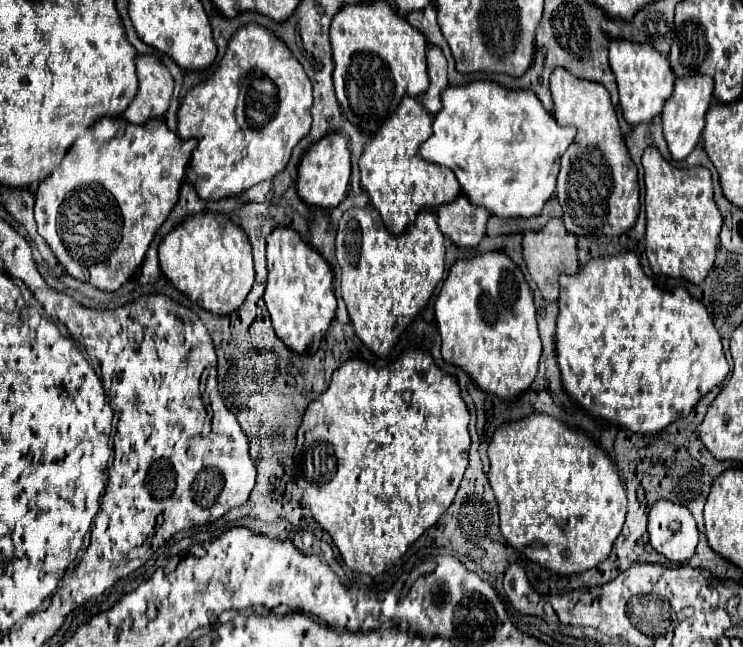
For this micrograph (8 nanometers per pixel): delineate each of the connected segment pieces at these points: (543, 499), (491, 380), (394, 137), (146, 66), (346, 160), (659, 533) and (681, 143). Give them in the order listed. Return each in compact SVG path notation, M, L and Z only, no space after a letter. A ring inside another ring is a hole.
M530 415L496 429L488 449L488 481L500 507L500 531L522 553L558 575L582 573L602 563L622 531L626 517L626 493L612 461L584 433L572 431L550 415Z
M492 251L456 261L434 309L444 361L462 367L482 391L514 399L532 385L542 353L536 307L522 271L506 253Z
M404 97L396 113L370 137L360 155L362 187L366 189L372 205L380 211L384 225L394 235L406 231L422 209L450 203L460 193L458 179L450 173L450 169L428 163L418 155L420 143L424 143L430 135L432 115L418 99Z
M140 55L136 67L140 87L124 117L134 125L144 125L150 119L164 117L174 91L174 81L168 67L154 55Z
M328 133L316 141L302 157L298 169L298 195L306 205L322 209L336 207L346 195L350 185L350 149L348 139L342 133Z
M656 501L648 519L650 545L672 563L684 563L694 555L698 529L692 513L672 501Z
M694 75L694 77L684 77L684 79L676 79L674 83L674 93L672 97L666 101L664 111L662 111L662 125L664 125L664 139L668 143L668 149L672 153L674 159L686 159L692 149L696 147L702 129L704 129L704 115L710 107L712 101L712 77L706 75Z

